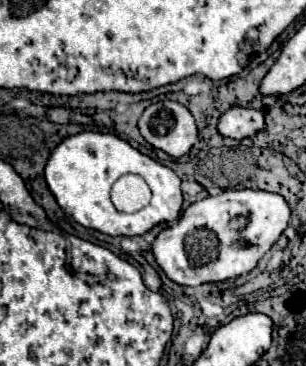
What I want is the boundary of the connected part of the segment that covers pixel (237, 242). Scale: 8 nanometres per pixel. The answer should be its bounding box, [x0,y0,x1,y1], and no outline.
[154,190,290,284]

